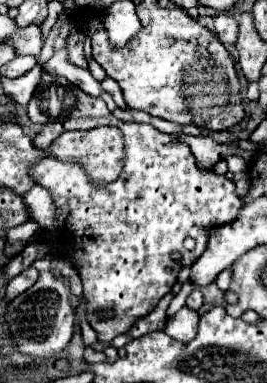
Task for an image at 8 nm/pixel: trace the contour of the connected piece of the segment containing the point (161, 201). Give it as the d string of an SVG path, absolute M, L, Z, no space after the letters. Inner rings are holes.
M113 114L105 118L49 122L33 138L33 144L47 150L51 142L67 130L67 124L75 124L73 128L81 130L97 128L99 124L115 124L125 138L125 168L121 178L105 188L93 186L75 164L43 158L31 166L31 178L35 184L51 192L57 208L55 230L45 232L45 238L41 232L39 240L53 242L61 256L67 256L67 252L73 250L73 260L85 288L89 326L99 334L97 338L101 342L109 344L115 336L127 334L139 318L145 318L159 304L159 300L173 288L179 270L187 266L187 262L195 262L207 248L211 230L237 218L243 200L235 194L235 184L227 176L197 168L195 156L187 144L169 134L161 134L149 124L123 122ZM185 240L195 240L195 248L189 250ZM171 250L179 250L183 260L175 262ZM99 308L111 308L115 310L115 316L99 318Z

